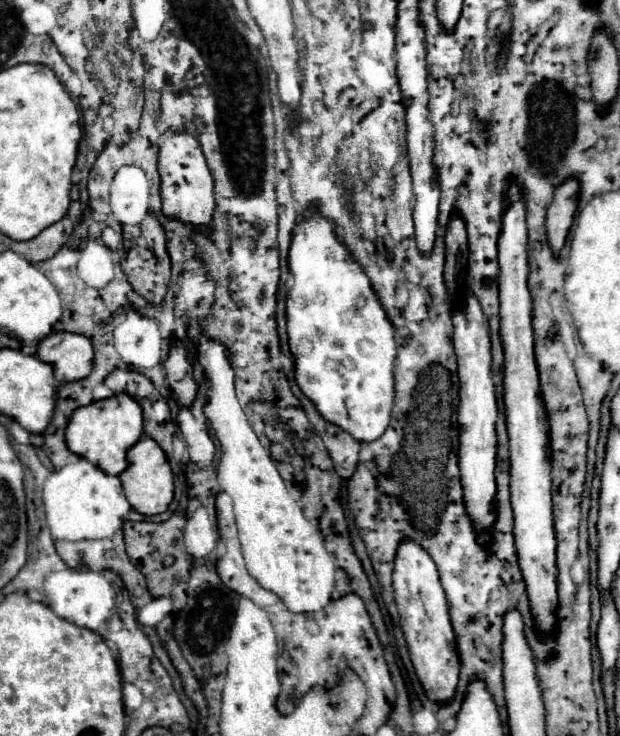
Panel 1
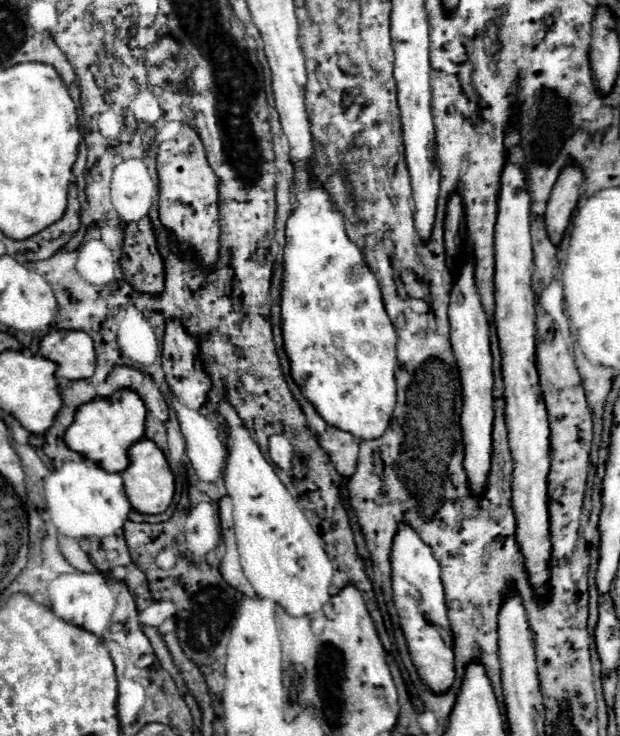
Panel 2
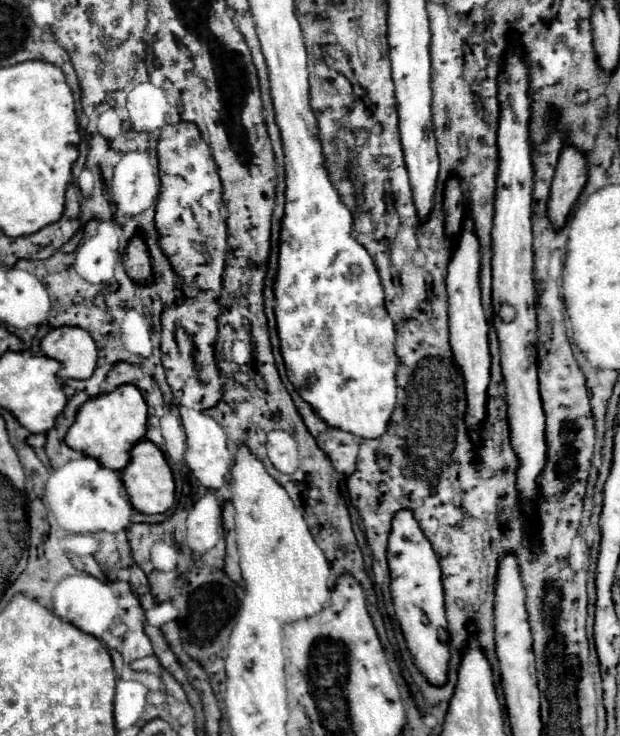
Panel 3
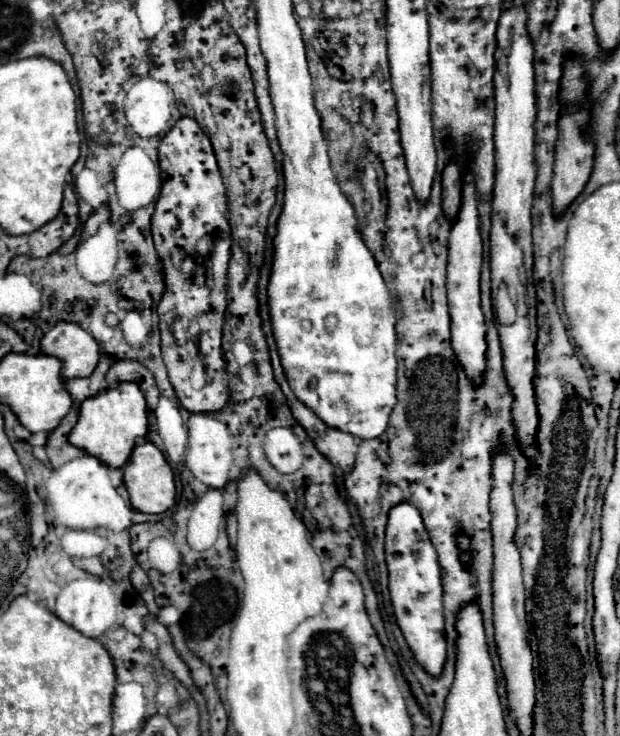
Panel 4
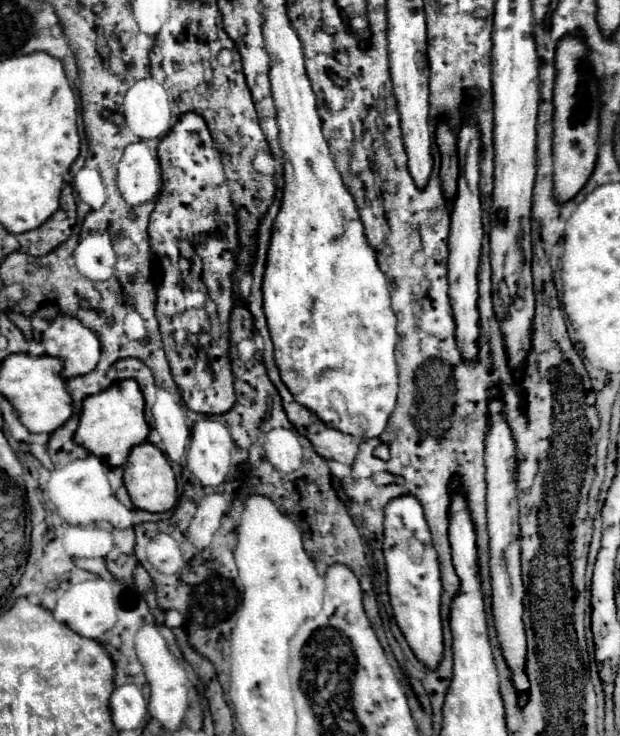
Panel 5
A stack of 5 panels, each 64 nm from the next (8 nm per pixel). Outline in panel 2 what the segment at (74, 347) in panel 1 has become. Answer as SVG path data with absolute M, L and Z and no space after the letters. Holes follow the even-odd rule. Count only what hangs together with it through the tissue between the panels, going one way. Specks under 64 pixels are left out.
M50 330L40 342L40 354L58 364L58 380L80 380L94 374L94 342L82 330Z

